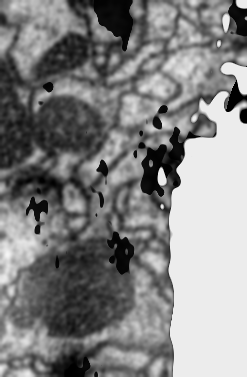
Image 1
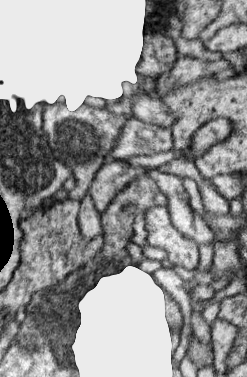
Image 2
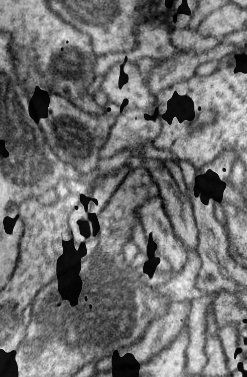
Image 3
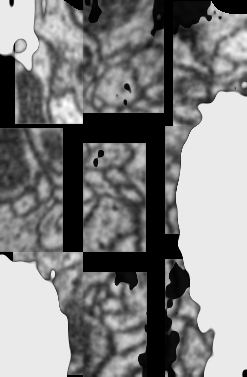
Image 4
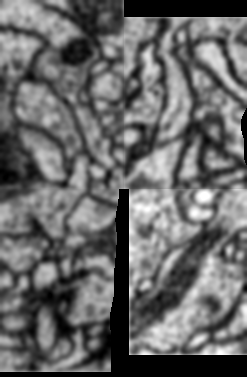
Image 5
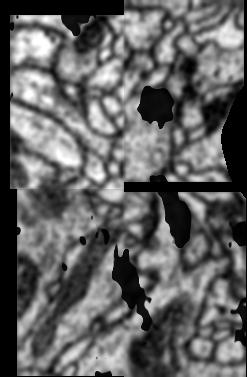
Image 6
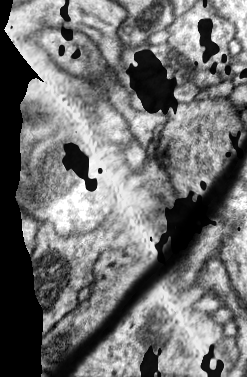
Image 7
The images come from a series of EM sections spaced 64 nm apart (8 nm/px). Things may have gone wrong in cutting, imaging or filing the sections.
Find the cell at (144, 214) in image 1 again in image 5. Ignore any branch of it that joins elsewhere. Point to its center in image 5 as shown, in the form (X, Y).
(144, 109)

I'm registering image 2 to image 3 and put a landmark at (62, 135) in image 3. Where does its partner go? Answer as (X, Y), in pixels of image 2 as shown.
(65, 136)

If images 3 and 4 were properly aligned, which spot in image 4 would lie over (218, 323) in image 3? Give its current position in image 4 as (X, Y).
(181, 351)

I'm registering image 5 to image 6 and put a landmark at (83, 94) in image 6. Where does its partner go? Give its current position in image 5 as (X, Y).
(74, 102)

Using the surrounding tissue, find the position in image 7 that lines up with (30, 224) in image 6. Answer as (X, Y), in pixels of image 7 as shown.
(65, 226)

